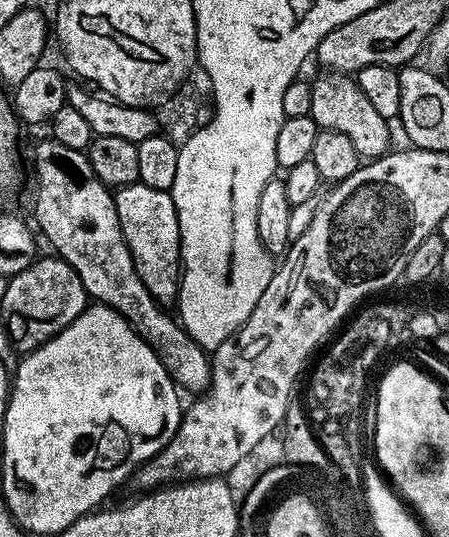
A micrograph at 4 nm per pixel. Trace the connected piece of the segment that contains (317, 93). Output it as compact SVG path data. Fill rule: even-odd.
M326 72L323 75L323 78L310 82L312 88L310 119L319 130L344 132L344 136L352 140L352 148L356 148L359 159L373 160L382 157L391 149L391 123L384 116L380 116L376 108L372 108L371 102L364 97L364 92L360 92L358 83L353 77L333 72Z

